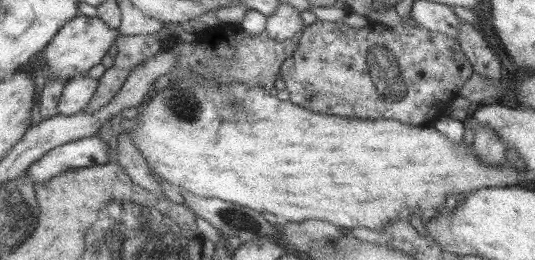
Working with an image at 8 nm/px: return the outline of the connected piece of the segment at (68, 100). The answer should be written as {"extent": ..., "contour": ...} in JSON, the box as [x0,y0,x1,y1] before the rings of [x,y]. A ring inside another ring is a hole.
{"extent":[57,75,98,115],"contour":[[[78,75],[68,80],[61,90],[57,102],[58,115],[74,115],[83,111],[94,96],[98,80],[86,75]]]}

